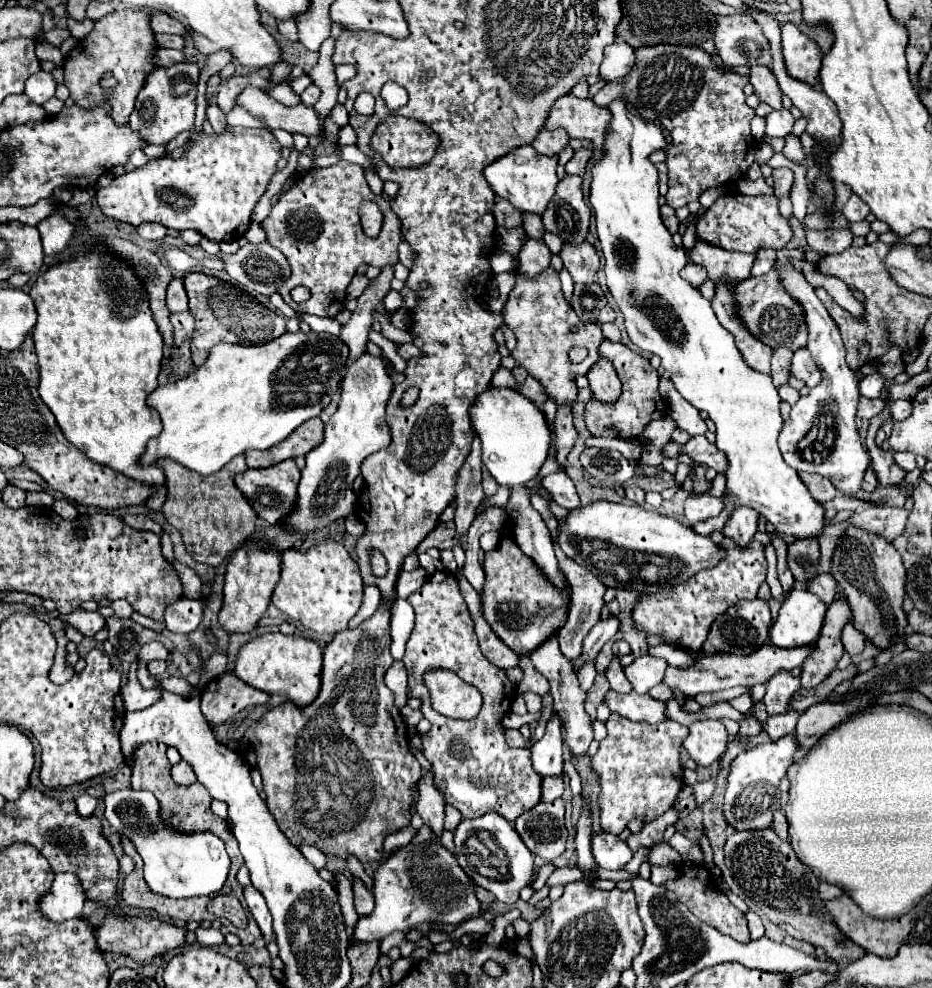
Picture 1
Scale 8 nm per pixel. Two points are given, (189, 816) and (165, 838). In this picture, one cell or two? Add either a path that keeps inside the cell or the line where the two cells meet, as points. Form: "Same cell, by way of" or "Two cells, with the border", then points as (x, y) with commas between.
Two cells, with the border (153, 796), (158, 800), (159, 816), (161, 816), (161, 820), (163, 820), (166, 827), (171, 827), (185, 834), (212, 832), (221, 840)

